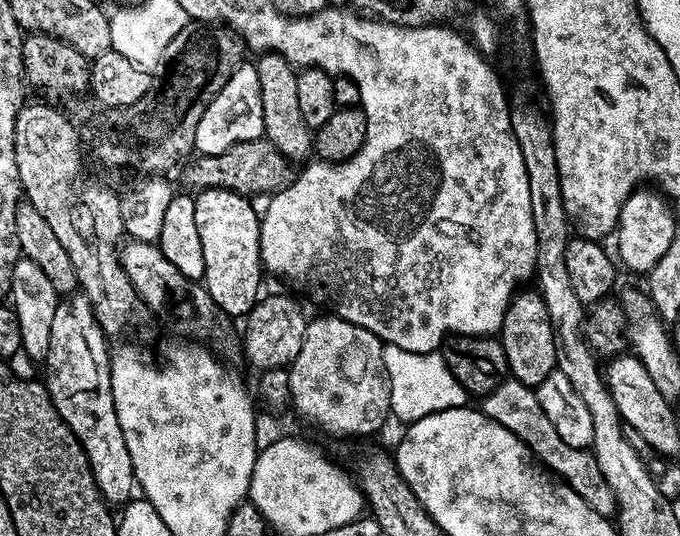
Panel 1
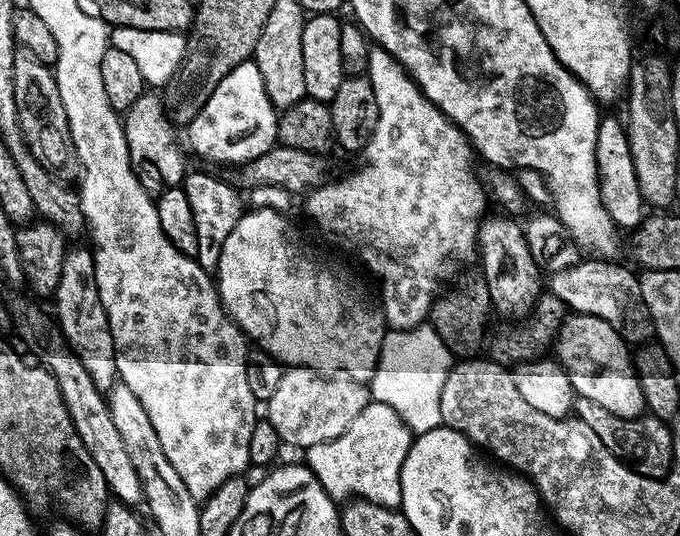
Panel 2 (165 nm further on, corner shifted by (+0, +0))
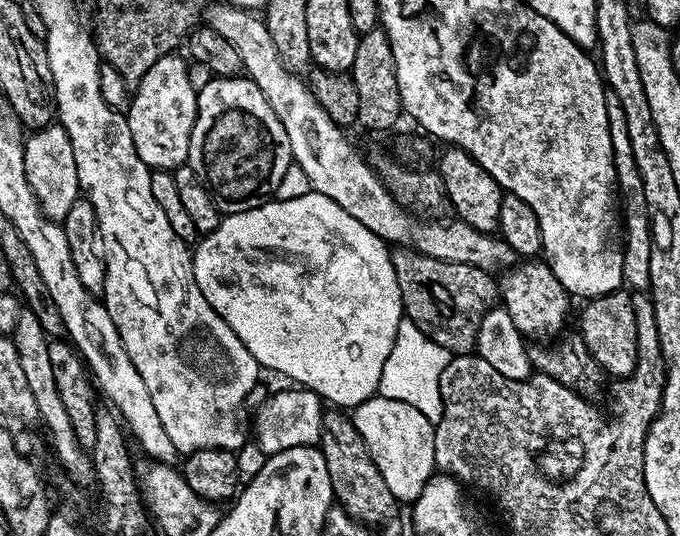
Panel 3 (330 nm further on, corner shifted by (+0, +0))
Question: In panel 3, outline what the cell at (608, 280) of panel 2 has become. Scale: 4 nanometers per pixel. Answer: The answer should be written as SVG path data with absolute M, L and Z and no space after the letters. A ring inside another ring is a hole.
M230 2L212 4L204 12L203 23L222 34L222 38L238 50L238 58L242 58L248 79L256 83L258 90L262 90L266 102L270 102L270 110L274 110L278 122L282 122L282 130L286 130L286 138L290 138L292 159L305 171L313 191L332 198L342 210L358 219L362 226L385 243L412 248L424 256L446 262L478 266L478 270L493 274L511 269L517 263L516 251L499 235L479 232L474 230L474 226L455 218L417 218L395 204L371 165L356 153L355 146L344 137L345 129L329 118L327 110L315 100L307 83L301 77L299 80L296 77L299 75L287 68L282 58L278 58L274 38L270 38L270 30L255 11L236 8Z

